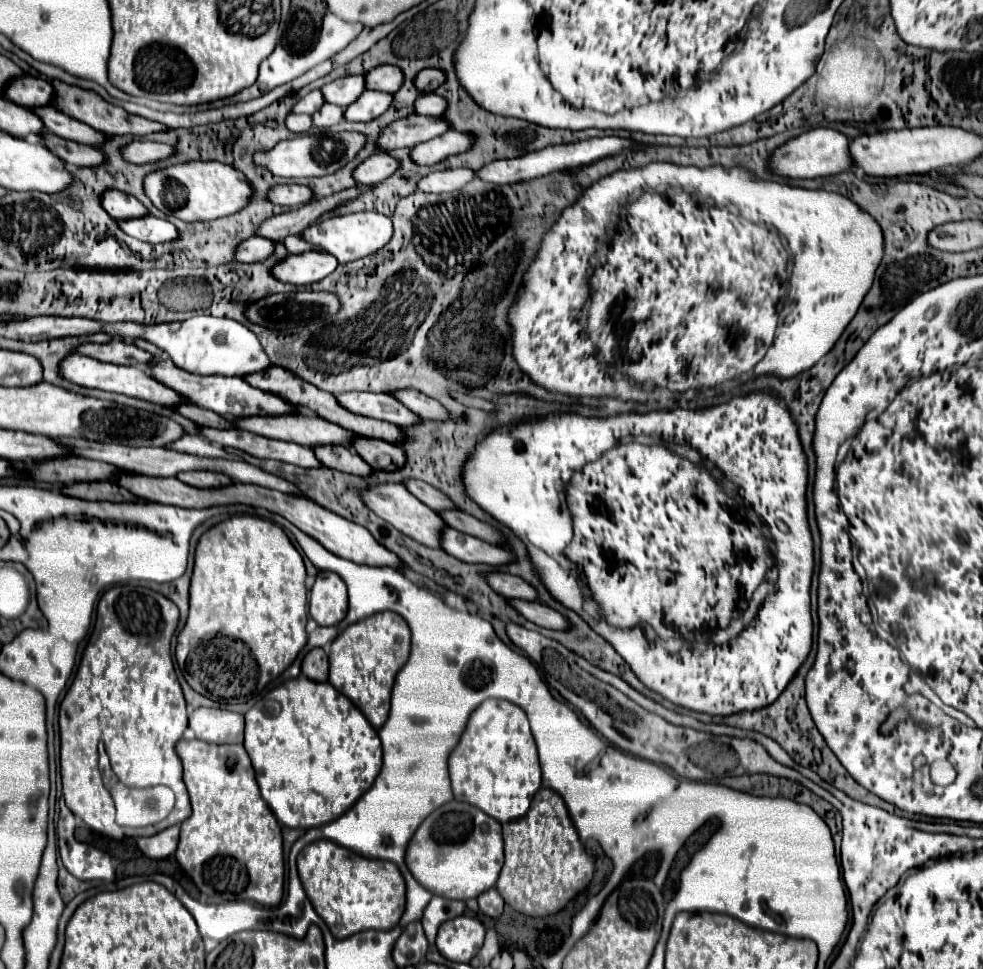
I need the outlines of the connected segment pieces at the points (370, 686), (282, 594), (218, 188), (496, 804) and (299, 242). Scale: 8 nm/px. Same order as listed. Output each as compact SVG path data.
M379 612L347 626L331 644L329 682L341 690L379 730L389 716L389 698L397 672L409 658L411 632L407 622L395 612Z
M233 516L225 522L219 522L217 526L213 526L211 530L207 530L195 550L195 568L193 568L193 576L191 576L191 610L189 610L189 618L185 628L179 632L177 636L177 664L187 680L187 684L215 700L215 702L223 702L223 704L237 704L237 702L247 702L249 698L257 696L259 692L263 692L263 688L275 680L287 666L291 666L291 662L297 658L297 654L303 650L303 646L307 644L307 632L305 632L305 624L307 624L307 590L305 590L305 564L301 554L297 552L297 548L291 544L289 536L283 532L283 528L279 528L277 524L257 518L257 516Z
M189 162L157 170L145 178L145 192L161 212L177 216L185 222L207 222L231 216L243 210L253 196L247 176L221 162Z
M485 700L471 714L469 724L467 724L457 748L449 756L449 774L451 774L451 786L453 786L455 800L477 806L479 810L483 810L487 816L495 818L501 824L523 818L529 810L529 804L531 804L535 792L541 786L537 746L535 746L533 734L529 730L527 714L519 706L513 706L507 700Z
M295 234L295 236L289 236L283 240L283 246L289 254L301 254L301 252L309 252L309 250L315 250L315 252L323 252L323 248L319 246L311 246L311 242L307 242L301 234Z

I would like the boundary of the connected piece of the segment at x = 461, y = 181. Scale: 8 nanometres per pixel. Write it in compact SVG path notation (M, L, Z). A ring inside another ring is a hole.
M449 168L441 172L431 172L419 180L419 190L433 192L433 194L455 192L455 190L461 190L467 182L471 182L473 176L475 174L469 168L455 168L455 170Z

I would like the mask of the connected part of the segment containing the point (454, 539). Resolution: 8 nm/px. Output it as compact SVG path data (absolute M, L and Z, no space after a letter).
M453 528L443 534L443 550L453 554L455 558L471 564L489 564L489 566L507 566L515 562L515 556L499 546L487 544L475 536L457 532Z

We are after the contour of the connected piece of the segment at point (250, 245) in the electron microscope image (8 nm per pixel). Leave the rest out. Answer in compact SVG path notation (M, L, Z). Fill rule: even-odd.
M249 238L237 246L237 262L261 262L275 252L275 242L269 238Z

